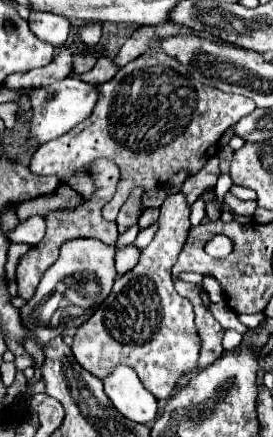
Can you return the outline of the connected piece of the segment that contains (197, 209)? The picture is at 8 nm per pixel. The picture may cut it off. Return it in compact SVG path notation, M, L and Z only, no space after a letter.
M200 196L192 205L190 212L191 226L197 226L201 223L202 219L206 216L205 203Z

